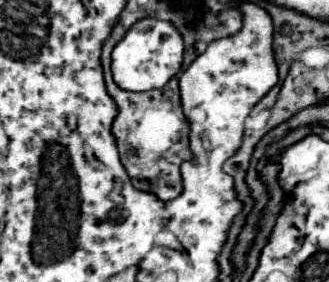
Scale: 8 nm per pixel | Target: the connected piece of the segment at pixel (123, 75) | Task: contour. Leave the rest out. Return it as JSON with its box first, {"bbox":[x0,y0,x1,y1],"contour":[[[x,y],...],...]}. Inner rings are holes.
{"bbox":[112,18,184,92],"contour":[[[156,18],[138,20],[124,40],[112,50],[112,74],[120,88],[132,92],[144,92],[152,88],[162,88],[182,66],[184,42],[182,34],[172,26],[172,22],[160,22]]]}

